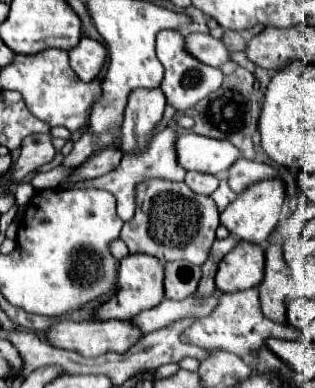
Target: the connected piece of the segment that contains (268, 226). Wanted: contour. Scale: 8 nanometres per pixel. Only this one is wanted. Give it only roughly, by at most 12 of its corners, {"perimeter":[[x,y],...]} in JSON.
{"perimeter":[[282,179],[260,181],[220,213],[230,235],[260,245],[276,229]]}

